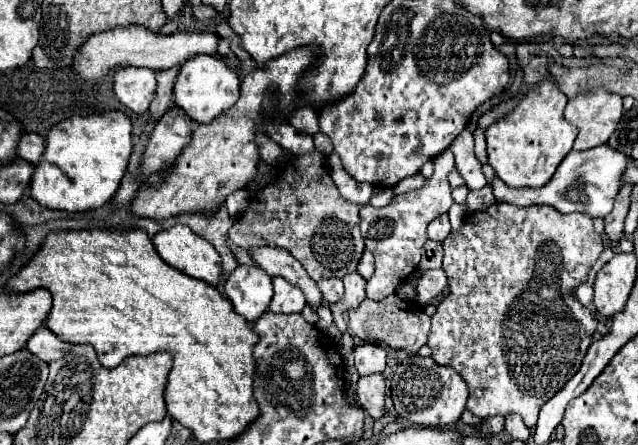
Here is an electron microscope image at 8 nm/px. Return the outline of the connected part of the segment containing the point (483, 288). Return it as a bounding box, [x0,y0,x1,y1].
[427,203,603,429]

